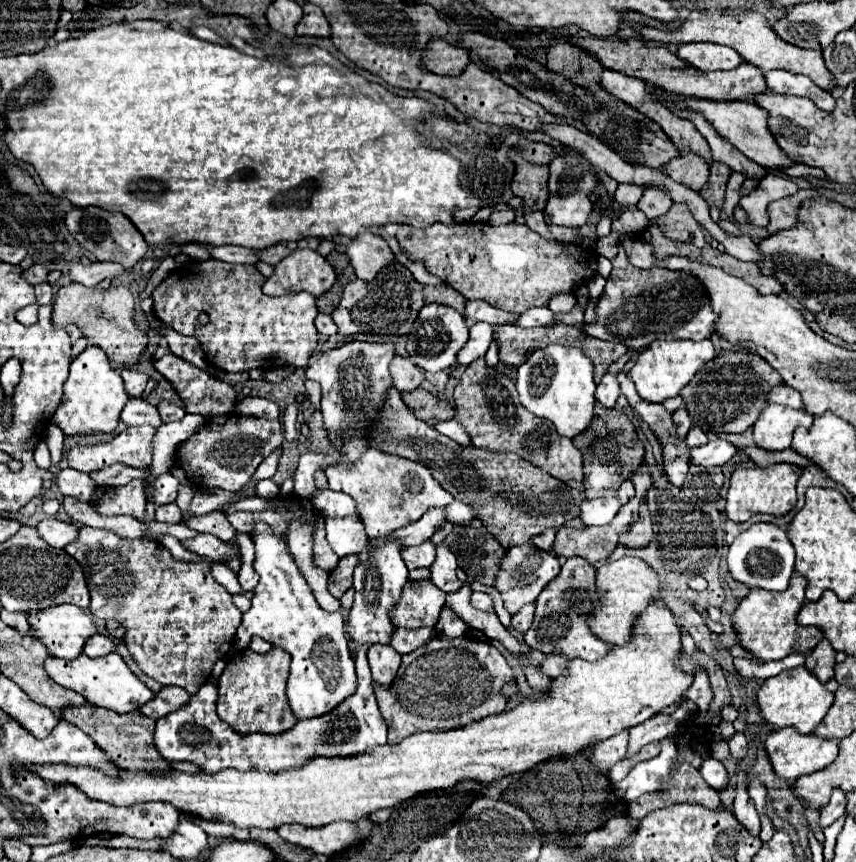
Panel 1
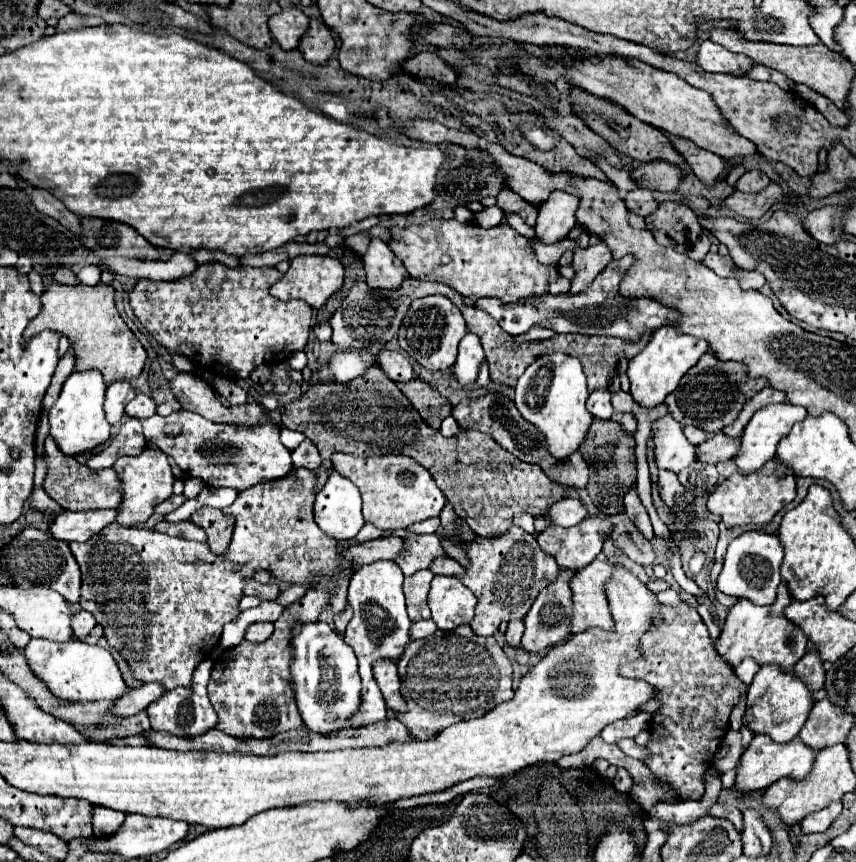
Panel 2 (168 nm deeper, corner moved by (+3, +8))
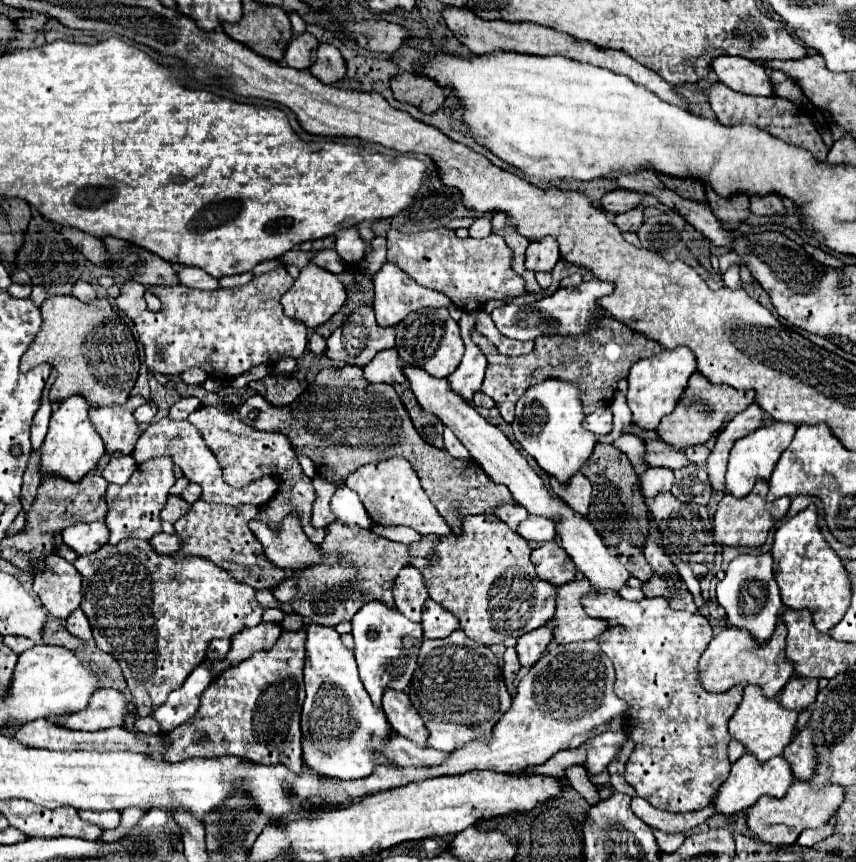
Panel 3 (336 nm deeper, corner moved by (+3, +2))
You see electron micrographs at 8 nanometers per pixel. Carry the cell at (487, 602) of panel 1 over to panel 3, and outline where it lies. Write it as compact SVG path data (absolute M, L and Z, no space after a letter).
M426 599L424 615L422 615L422 627L424 627L424 637L444 639L460 627L460 621L452 611L444 609L440 603Z

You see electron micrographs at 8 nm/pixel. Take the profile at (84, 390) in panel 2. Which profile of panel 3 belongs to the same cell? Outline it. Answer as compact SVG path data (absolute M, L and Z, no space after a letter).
M72 395L66 401L62 401L56 411L52 411L48 435L40 447L42 475L52 475L52 473L58 475L60 473L64 479L80 481L88 471L92 471L98 465L100 457L104 455L104 441L96 433L92 421L90 421L90 407L92 405L82 395Z

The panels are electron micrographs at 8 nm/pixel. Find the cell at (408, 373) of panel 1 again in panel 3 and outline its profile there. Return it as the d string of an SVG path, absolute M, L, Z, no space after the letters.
M394 349L380 351L366 367L364 375L370 383L406 383L406 375L402 371L400 357Z

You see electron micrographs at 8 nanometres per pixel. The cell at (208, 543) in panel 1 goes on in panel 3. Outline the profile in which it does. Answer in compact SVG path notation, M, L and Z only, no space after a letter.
M158 533L150 539L150 545L154 547L154 551L160 551L160 553L176 553L180 547L182 547L182 537L172 533Z

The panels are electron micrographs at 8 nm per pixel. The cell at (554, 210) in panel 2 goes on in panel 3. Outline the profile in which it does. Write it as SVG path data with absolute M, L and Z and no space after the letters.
M542 237L532 241L526 249L526 269L532 271L552 271L560 259L560 249L554 237Z

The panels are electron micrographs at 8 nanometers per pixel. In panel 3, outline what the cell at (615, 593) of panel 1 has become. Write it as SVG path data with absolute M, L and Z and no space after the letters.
M586 577L574 579L570 583L564 583L558 589L556 599L556 631L554 639L556 643L572 643L572 641L588 641L598 637L602 631L606 631L604 619L590 617L582 607L582 597L590 593L590 581Z

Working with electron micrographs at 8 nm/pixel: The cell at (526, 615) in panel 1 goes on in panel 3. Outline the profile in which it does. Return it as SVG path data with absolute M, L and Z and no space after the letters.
M508 647L506 653L504 653L504 681L508 685L508 691L514 695L514 687L512 687L512 681L514 681L514 675L518 673L520 669L520 661L518 661L518 653L514 647Z

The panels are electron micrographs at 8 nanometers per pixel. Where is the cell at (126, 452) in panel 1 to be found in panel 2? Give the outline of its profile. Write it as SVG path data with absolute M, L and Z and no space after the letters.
M130 417L126 423L122 423L118 435L108 443L108 447L104 451L100 451L98 455L94 455L92 459L88 459L88 467L90 469L108 469L116 463L118 457L124 455L138 455L140 451L144 451L146 441L142 435L142 425L138 419Z

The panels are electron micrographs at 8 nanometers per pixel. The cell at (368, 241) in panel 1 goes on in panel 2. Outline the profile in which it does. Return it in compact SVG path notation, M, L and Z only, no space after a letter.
M372 239L364 259L366 283L372 289L398 289L408 277L402 261L390 251L382 239Z

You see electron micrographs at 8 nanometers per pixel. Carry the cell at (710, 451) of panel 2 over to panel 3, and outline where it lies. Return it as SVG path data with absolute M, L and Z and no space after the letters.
M654 439L654 441L646 441L646 463L650 467L672 467L672 469L680 469L690 465L688 457L684 451Z

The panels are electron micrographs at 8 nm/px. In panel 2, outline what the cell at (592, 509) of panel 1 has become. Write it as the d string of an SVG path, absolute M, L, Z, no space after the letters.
M562 499L556 505L552 505L552 509L544 513L544 517L548 517L550 525L572 527L588 517L588 509L580 499Z

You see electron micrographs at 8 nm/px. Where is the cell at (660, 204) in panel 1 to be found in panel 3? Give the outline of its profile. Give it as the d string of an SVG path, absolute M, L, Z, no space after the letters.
M640 207L626 211L626 213L618 213L614 217L614 223L620 227L620 231L638 231L640 225L644 223L644 213Z

